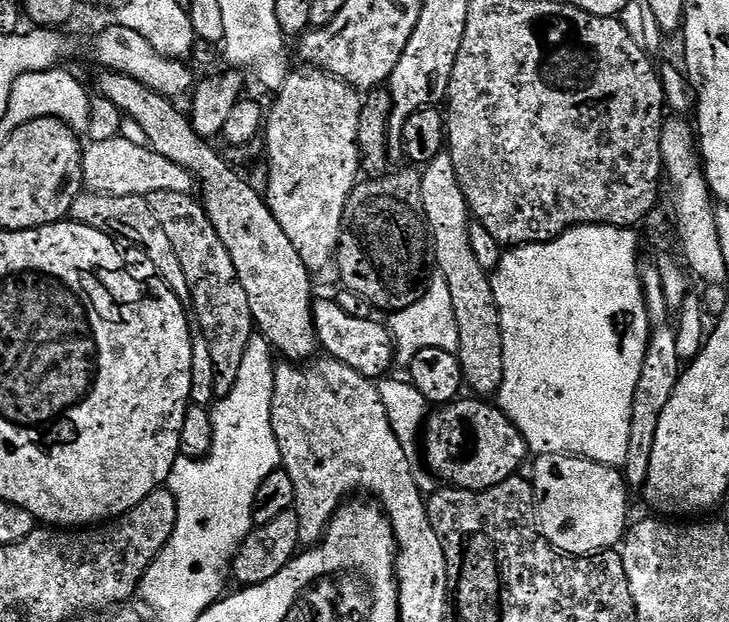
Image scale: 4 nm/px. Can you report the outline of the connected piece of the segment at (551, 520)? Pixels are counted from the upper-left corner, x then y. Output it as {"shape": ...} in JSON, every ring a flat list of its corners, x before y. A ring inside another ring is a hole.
{"shape":[[562,454,536,456,534,462,530,479,536,494,538,527,557,552,566,556,591,556,615,549,623,541,630,524,629,485,619,467]]}

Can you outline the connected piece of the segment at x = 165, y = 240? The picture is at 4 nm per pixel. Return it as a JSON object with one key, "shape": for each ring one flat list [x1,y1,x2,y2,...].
{"shape":[[84,190,74,202,70,216,75,223,82,226,90,226,94,230,107,232,113,238,119,238,121,241,129,240,130,243,137,244,148,255,149,262,156,267,157,274,164,279,163,283,168,289,181,298,188,296,188,283,186,273,182,270,182,262,178,262,178,254,174,254,170,237,166,235,166,230,162,230,162,222,154,218,154,210,150,210,145,197,107,196]]}

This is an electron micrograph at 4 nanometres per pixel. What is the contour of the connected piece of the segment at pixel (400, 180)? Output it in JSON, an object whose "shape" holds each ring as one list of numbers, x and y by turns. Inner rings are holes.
{"shape":[[403,166,395,172,389,171,387,174,377,175,375,178,368,178,368,181,357,183,355,190,350,194,350,198,346,202,346,210,342,218,342,230,340,231,340,245,336,247,336,255,334,264,340,267,340,280,347,291,358,294,362,298,366,298,372,303,373,309,380,308,385,314,393,312,401,312,406,310,406,306,414,306,414,302,418,302,424,295,428,293,428,281,434,271,433,265,430,263,430,253,432,252,432,238,428,230,428,219,426,218,426,210,422,206,422,186,420,185,421,173,415,167]]}

